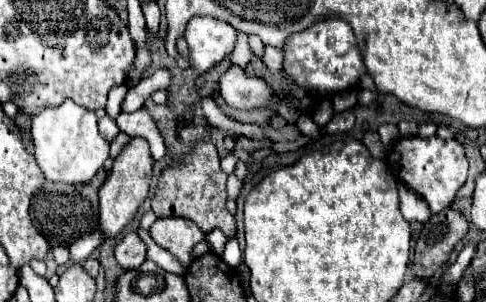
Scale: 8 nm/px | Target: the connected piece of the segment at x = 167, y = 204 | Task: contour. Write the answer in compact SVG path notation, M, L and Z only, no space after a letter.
M199 144L183 162L171 162L157 184L153 196L153 212L157 218L185 218L195 222L205 234L221 228L227 236L235 232L235 218L225 208L227 174L221 172L219 156L213 144Z

